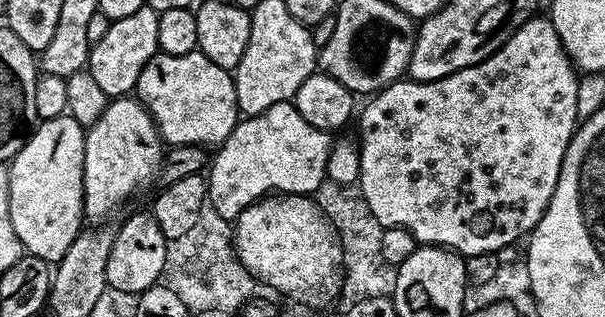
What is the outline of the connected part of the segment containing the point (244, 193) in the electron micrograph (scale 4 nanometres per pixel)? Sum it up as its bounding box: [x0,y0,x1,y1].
[206,102,333,222]

